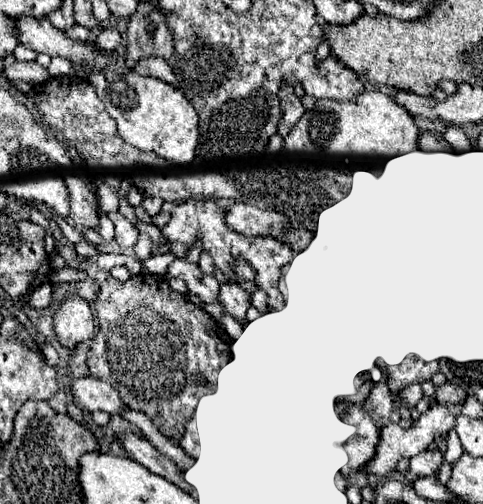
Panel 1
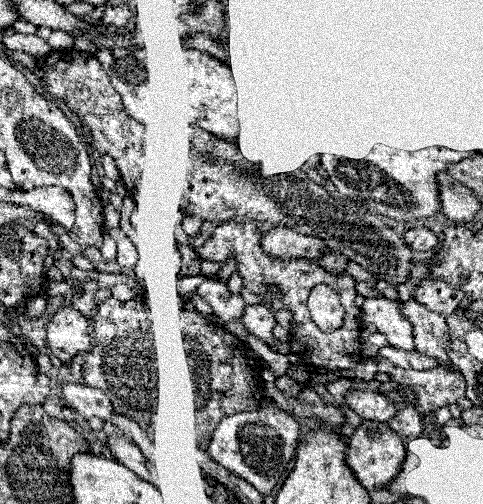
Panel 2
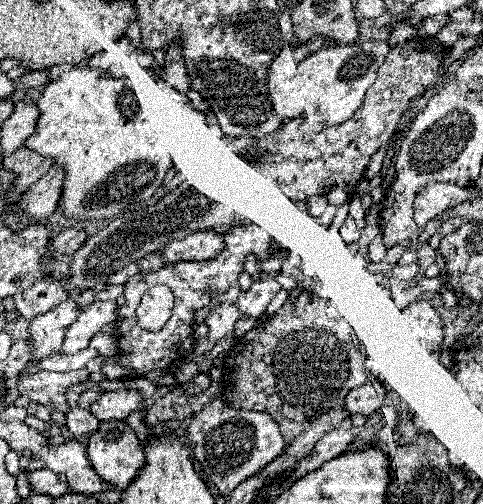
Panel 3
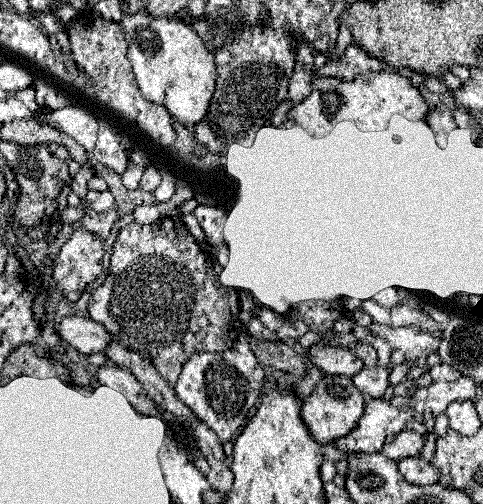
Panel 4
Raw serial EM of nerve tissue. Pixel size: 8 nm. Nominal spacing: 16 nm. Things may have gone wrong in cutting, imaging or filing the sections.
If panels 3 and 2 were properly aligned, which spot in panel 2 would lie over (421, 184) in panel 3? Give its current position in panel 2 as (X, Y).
(67, 187)

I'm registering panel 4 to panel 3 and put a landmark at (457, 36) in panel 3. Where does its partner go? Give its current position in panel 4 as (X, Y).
(55, 12)

